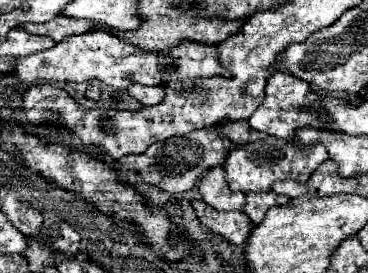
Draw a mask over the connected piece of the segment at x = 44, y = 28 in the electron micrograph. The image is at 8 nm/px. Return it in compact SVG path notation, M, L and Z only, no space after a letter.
M57 16L49 22L41 22L41 24L33 24L33 22L25 22L19 24L17 28L23 28L29 34L41 34L41 36L49 36L55 42L57 40L65 40L67 36L73 34L83 34L91 30L91 20L75 20L75 18L65 18L65 16Z

